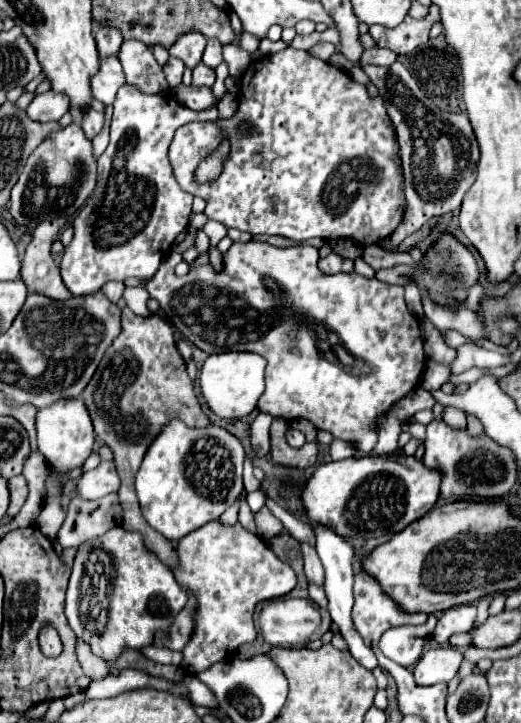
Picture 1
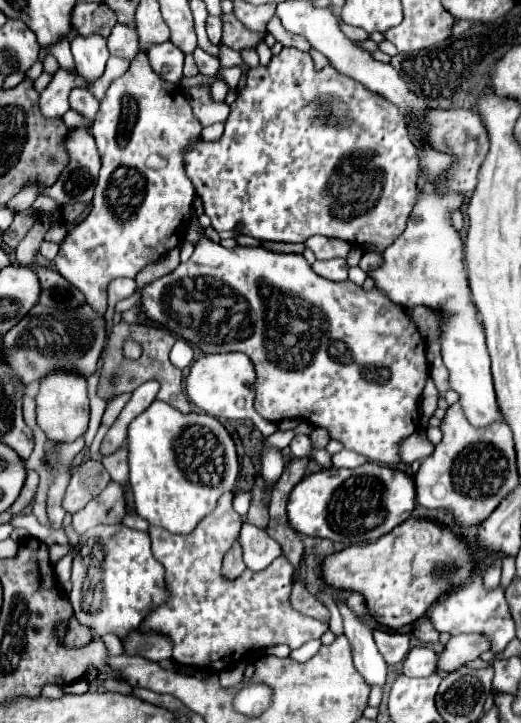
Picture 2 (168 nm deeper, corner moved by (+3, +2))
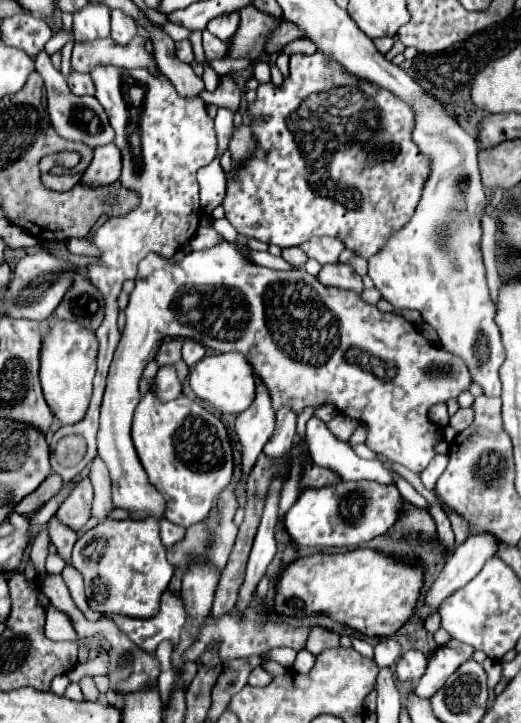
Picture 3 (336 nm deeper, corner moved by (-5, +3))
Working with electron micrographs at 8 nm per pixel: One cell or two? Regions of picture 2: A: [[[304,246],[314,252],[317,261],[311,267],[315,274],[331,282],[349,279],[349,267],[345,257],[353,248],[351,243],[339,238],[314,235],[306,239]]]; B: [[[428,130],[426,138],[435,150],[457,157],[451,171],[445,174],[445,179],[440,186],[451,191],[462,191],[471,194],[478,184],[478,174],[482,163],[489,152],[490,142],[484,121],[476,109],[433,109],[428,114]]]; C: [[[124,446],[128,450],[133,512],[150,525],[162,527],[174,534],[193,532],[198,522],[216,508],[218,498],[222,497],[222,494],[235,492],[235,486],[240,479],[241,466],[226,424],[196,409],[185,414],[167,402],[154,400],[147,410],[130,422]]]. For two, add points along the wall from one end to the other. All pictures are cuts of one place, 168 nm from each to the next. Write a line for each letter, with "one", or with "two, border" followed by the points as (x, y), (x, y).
A: two, border (344, 258), (331, 257), (317, 261)
B: one
C: one

